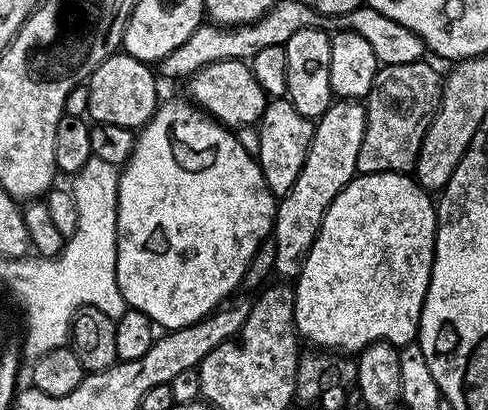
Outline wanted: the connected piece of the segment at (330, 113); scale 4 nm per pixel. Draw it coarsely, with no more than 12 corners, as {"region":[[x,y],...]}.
{"region":[[363,101],[315,119],[277,201],[275,273],[299,278],[334,196],[356,177]]}

